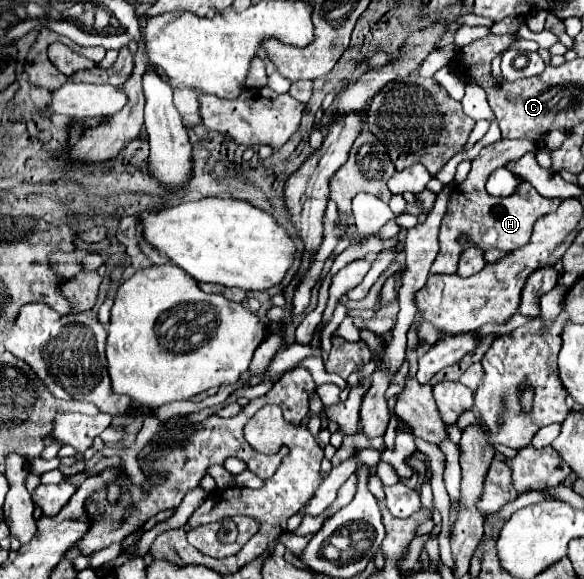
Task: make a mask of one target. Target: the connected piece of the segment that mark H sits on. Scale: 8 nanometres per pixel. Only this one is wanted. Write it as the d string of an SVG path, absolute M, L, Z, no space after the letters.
M501 139L501 141L495 141L491 145L485 145L479 151L479 155L473 159L473 167L471 167L467 179L451 191L447 211L443 215L443 221L441 221L441 233L439 233L441 251L433 263L431 275L455 273L455 265L457 265L463 249L465 249L465 245L459 245L459 237L465 237L471 245L475 245L483 251L493 249L493 247L504 252L513 251L513 249L523 247L529 241L533 223L541 215L547 215L559 207L561 199L545 199L537 193L537 189L533 185L529 185L525 181L519 185L519 191L511 197L493 197L485 191L485 183L487 183L491 171L503 167L505 161L519 159L525 153L535 151L537 148L538 144L535 141Z

